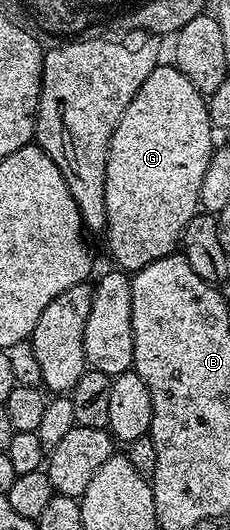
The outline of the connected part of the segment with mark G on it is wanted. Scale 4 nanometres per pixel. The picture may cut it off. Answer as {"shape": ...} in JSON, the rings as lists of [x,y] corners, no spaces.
{"shape":[[[176,66],[155,67],[150,73],[150,77],[146,77],[146,81],[142,81],[142,89],[138,89],[138,93],[134,93],[134,101],[130,101],[130,105],[126,105],[126,113],[122,113],[108,146],[108,160],[106,161],[106,221],[108,226],[106,236],[108,235],[108,251],[112,254],[113,261],[116,262],[113,264],[119,270],[125,273],[141,271],[146,265],[173,254],[181,246],[186,225],[190,225],[190,221],[198,214],[200,207],[202,177],[206,177],[206,165],[214,150],[212,134],[214,134],[214,128],[208,116],[208,104],[205,96],[201,95],[198,89],[194,89],[194,85],[190,85],[190,81]]]}

